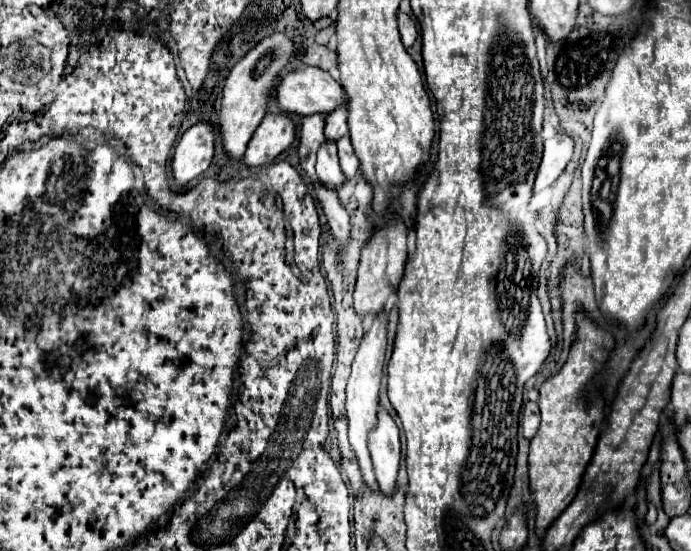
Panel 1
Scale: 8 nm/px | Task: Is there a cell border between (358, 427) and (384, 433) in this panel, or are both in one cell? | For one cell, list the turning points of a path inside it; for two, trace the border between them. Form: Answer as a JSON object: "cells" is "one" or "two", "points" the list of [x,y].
{"cells":"two","points":[[379,492],[379,483],[377,482],[375,469],[369,454],[368,437],[369,432],[376,428],[377,412],[379,406],[381,406]]}

